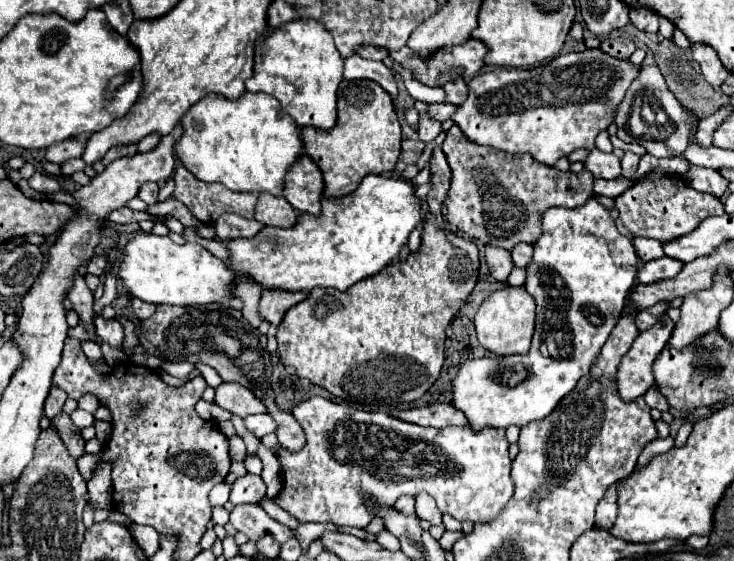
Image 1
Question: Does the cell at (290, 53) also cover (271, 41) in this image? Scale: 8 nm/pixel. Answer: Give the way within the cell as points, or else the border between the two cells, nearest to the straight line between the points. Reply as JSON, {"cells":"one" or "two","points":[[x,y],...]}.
{"cells":"one","points":[[281,47]]}

